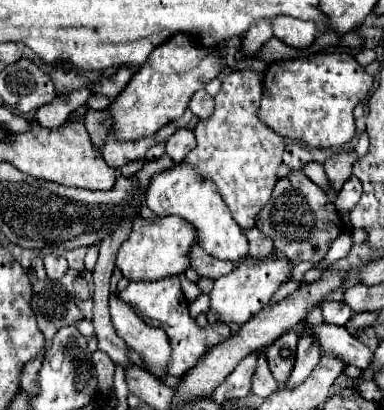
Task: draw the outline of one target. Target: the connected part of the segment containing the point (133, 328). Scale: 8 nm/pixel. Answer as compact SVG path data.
M110 293L110 315L112 325L124 343L142 355L142 359L148 363L150 373L164 377L166 375L166 363L170 361L170 341L162 329L154 329L146 325L136 311L124 303L118 293Z

